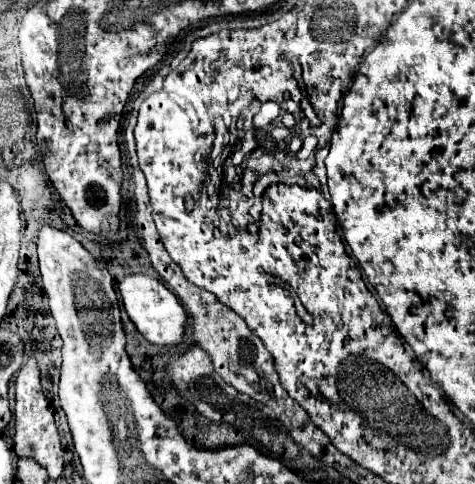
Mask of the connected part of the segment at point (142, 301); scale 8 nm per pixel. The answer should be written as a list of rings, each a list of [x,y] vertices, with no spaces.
[[[144,274],[126,276],[120,282],[120,294],[122,294],[122,302],[124,302],[124,308],[130,316],[130,320],[134,322],[138,332],[148,342],[152,342],[154,346],[160,346],[160,348],[168,348],[168,350],[182,344],[184,328],[188,322],[188,312],[160,280],[144,276]]]

